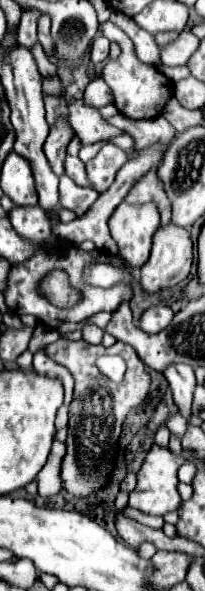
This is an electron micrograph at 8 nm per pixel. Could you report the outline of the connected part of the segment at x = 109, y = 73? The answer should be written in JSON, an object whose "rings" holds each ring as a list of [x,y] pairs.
{"rings":[[[105,22],[101,24],[101,30],[107,38],[119,42],[121,46],[121,54],[117,60],[109,60],[103,68],[103,80],[109,84],[113,96],[115,96],[115,106],[117,110],[127,116],[127,118],[155,118],[163,112],[165,104],[169,102],[171,98],[171,84],[169,80],[155,68],[155,66],[149,66],[149,64],[143,64],[137,54],[135,54],[135,46],[131,42],[131,38],[121,30],[117,28],[113,22]]]}

